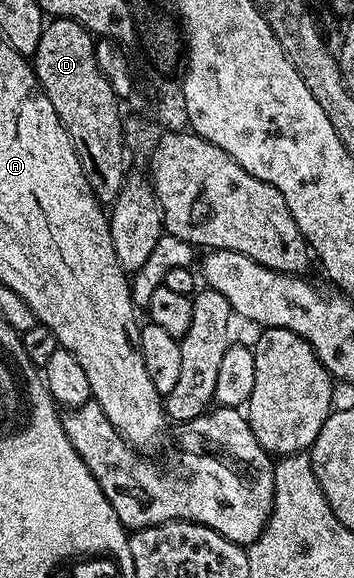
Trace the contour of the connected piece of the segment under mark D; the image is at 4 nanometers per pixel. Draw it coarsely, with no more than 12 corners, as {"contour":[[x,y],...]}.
{"contour":[[51,19],[32,55],[87,183],[110,206],[126,181],[120,100],[95,39]]}

